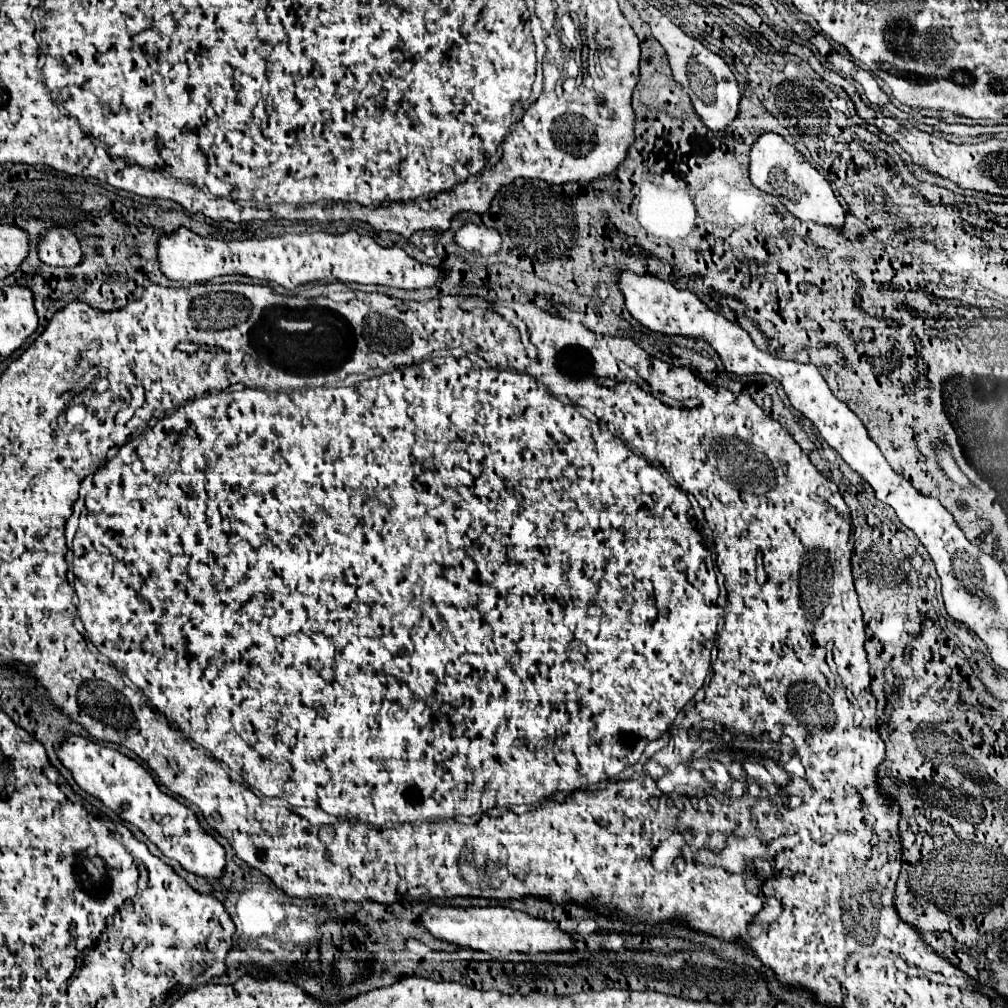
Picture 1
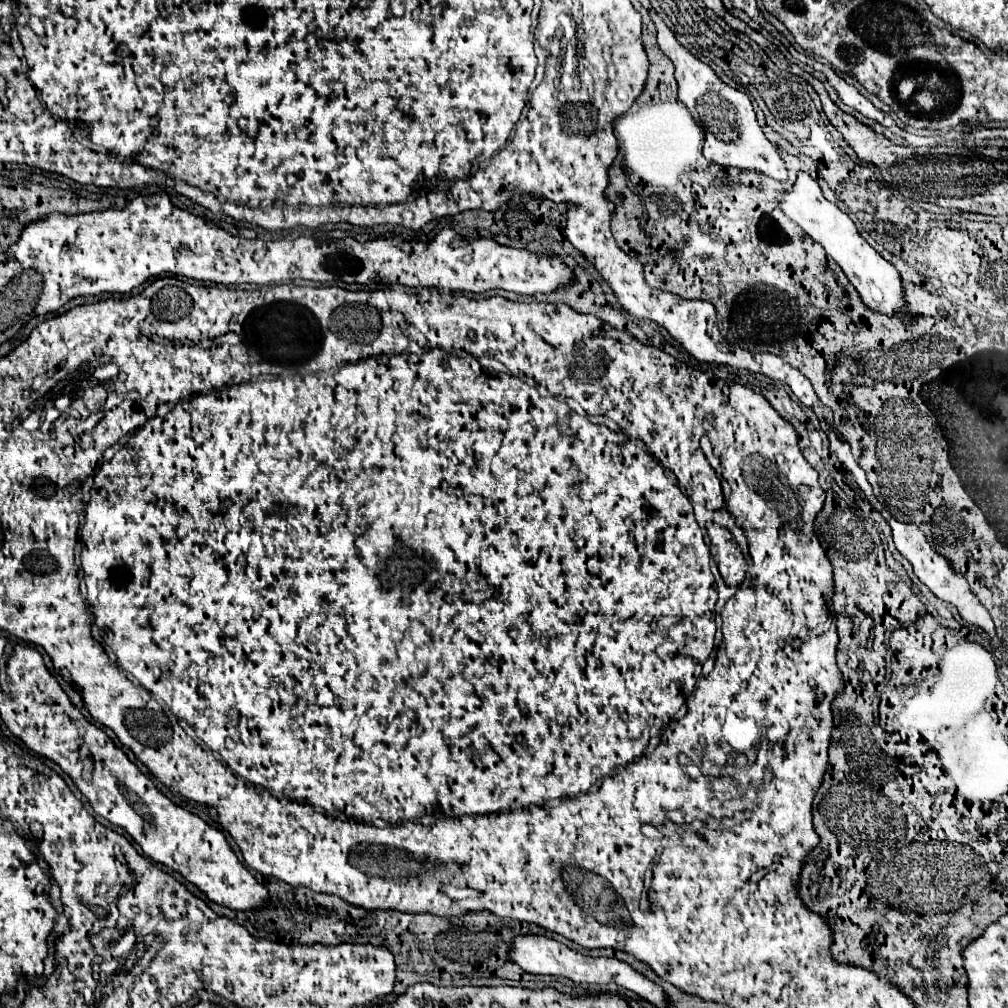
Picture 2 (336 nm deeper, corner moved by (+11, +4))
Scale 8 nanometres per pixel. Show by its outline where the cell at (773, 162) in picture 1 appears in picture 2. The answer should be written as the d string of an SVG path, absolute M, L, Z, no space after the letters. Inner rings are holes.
M798 172L794 186L778 198L780 210L796 222L812 240L822 244L822 248L838 262L838 266L848 276L850 284L858 290L864 304L882 314L896 314L904 308L904 294L900 284L900 274L896 268L886 262L856 230L856 224L850 220L846 212L842 212L836 204L828 202L818 186L818 182L808 172Z

